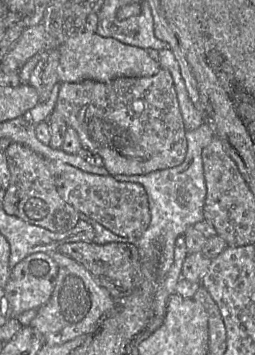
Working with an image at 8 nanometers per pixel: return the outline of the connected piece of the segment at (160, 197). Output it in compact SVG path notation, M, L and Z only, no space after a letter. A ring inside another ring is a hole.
M207 121L203 122L195 130L185 130L185 135L187 139L187 153L184 161L180 165L173 168L156 170L145 175L117 174L113 176L120 182L138 183L146 190L151 220L148 228L139 238L119 236L89 216L79 213L80 219L93 226L95 232L93 242L96 244L128 242L134 243L138 249L150 247L150 245L158 245L161 250L158 267L158 282L167 274L173 264L176 239L179 236L184 236L188 227L205 219L203 207L206 198L206 185L204 180L202 151L216 135L212 125Z

